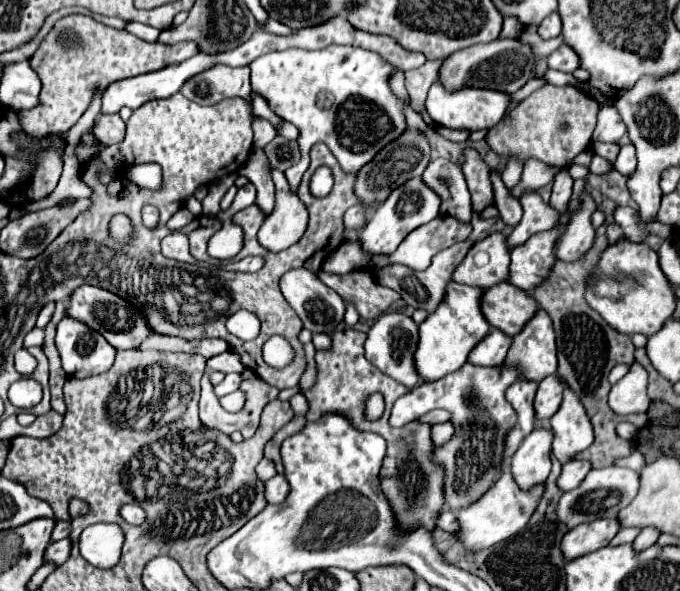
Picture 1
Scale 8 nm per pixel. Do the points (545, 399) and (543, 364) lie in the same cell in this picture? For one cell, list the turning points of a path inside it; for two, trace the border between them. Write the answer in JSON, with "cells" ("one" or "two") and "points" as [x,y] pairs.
{"cells":"two","points":[[539,383],[548,376],[557,375]]}

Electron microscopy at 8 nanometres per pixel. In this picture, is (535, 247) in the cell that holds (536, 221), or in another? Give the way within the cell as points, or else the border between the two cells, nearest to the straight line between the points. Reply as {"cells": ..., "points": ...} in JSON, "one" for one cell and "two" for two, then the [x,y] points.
{"cells":"two","points":[[516,247],[517,245],[525,244],[532,236],[535,236],[536,234],[544,233],[548,230],[555,229],[562,215]]}

